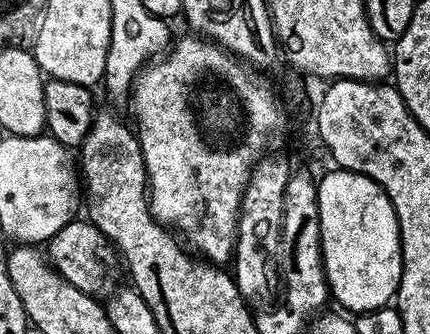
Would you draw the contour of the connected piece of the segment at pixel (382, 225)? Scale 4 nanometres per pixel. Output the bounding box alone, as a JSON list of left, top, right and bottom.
[317,167,401,315]

